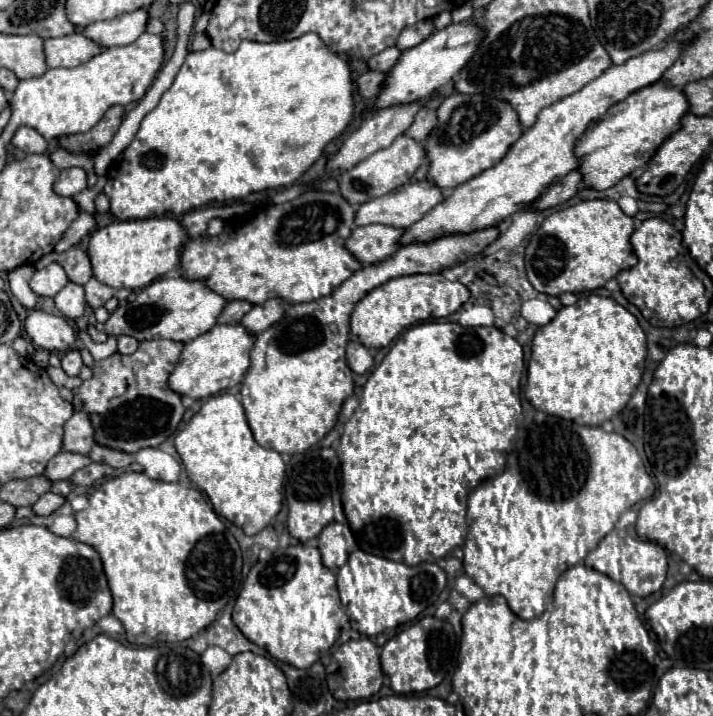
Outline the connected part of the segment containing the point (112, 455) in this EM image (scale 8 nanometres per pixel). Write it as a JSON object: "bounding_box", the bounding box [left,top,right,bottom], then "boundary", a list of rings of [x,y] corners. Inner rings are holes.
{"bounding_box":[90,444,134,468],"boundary":[[[98,444],[92,448],[90,458],[92,458],[92,462],[106,464],[106,466],[112,466],[112,468],[126,468],[128,464],[134,462],[132,454],[118,452],[118,450],[112,450],[112,448],[106,448],[106,446],[98,446]]]}

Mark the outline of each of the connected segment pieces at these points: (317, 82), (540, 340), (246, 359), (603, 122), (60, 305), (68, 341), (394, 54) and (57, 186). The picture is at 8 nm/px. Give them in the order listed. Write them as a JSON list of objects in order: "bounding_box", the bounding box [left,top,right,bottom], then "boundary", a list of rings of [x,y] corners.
[{"bounding_box":[104,32,354,220],"boundary":[[[310,32],[304,34],[296,40],[286,40],[286,42],[270,42],[270,44],[260,44],[252,40],[244,40],[240,48],[232,54],[226,54],[216,48],[206,48],[202,52],[188,52],[176,80],[172,86],[162,94],[158,106],[144,116],[140,122],[140,128],[132,140],[132,144],[122,152],[122,158],[118,164],[108,174],[108,182],[104,186],[104,194],[110,200],[110,212],[118,220],[144,220],[144,218],[156,218],[156,216],[182,216],[190,210],[202,208],[210,202],[232,202],[232,200],[242,200],[252,192],[262,192],[268,188],[282,188],[294,184],[322,154],[324,146],[334,140],[352,120],[352,92],[354,92],[354,82],[350,78],[350,66],[334,52],[326,48],[326,44],[320,40],[318,34]]]},{"bounding_box":[524,294,646,426],"boundary":[[[588,294],[572,306],[562,306],[554,320],[536,330],[524,394],[536,410],[576,424],[600,426],[626,406],[640,384],[644,360],[646,334],[636,316],[612,298]]]},{"bounding_box":[168,324,254,398],"boundary":[[[216,324],[206,334],[184,344],[176,368],[168,376],[168,386],[180,396],[208,398],[222,390],[234,388],[250,366],[250,350],[254,336],[248,334],[240,324]]]},{"bounding_box":[576,82,688,190],"boundary":[[[662,82],[640,88],[622,102],[610,106],[604,116],[584,130],[584,138],[576,142],[576,158],[580,158],[580,174],[584,174],[584,184],[594,190],[606,190],[620,178],[626,178],[634,170],[646,166],[658,146],[680,128],[680,118],[686,112],[688,102],[682,90],[664,86]]]},{"bounding_box":[54,284,84,320],"boundary":[[[68,284],[64,286],[56,296],[54,296],[56,308],[70,320],[76,320],[84,314],[84,288],[78,284]]]},{"bounding_box":[24,310,74,354],"boundary":[[[30,310],[24,322],[24,330],[36,346],[56,354],[66,352],[74,342],[74,330],[68,320],[44,310]]]},{"bounding_box":[366,48,400,72],"boundary":[[[388,48],[388,50],[382,50],[380,54],[376,54],[376,56],[372,56],[366,64],[368,64],[368,68],[370,70],[378,70],[378,72],[388,72],[392,66],[394,66],[394,62],[398,60],[398,56],[400,56],[400,50],[398,48]]]},{"bounding_box":[54,168,86,196],"boundary":[[[82,168],[62,170],[58,180],[54,182],[54,190],[60,196],[74,196],[86,188],[86,172]]]}]

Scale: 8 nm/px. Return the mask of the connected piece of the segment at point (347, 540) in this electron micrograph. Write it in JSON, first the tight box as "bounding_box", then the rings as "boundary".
{"bounding_box":[318,522,358,570],"boundary":[[[332,522],[318,536],[322,562],[330,570],[338,570],[340,566],[344,566],[349,555],[358,548],[347,523]]]}

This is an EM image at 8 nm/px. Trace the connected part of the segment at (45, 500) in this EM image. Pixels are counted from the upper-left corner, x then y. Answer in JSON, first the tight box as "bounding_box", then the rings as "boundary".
{"bounding_box":[32,492,64,516],"boundary":[[[48,492],[48,494],[42,494],[36,504],[32,504],[32,510],[34,510],[34,514],[38,514],[38,516],[50,516],[50,514],[52,514],[54,510],[58,510],[62,504],[64,504],[64,498],[62,498],[62,496]]]}

